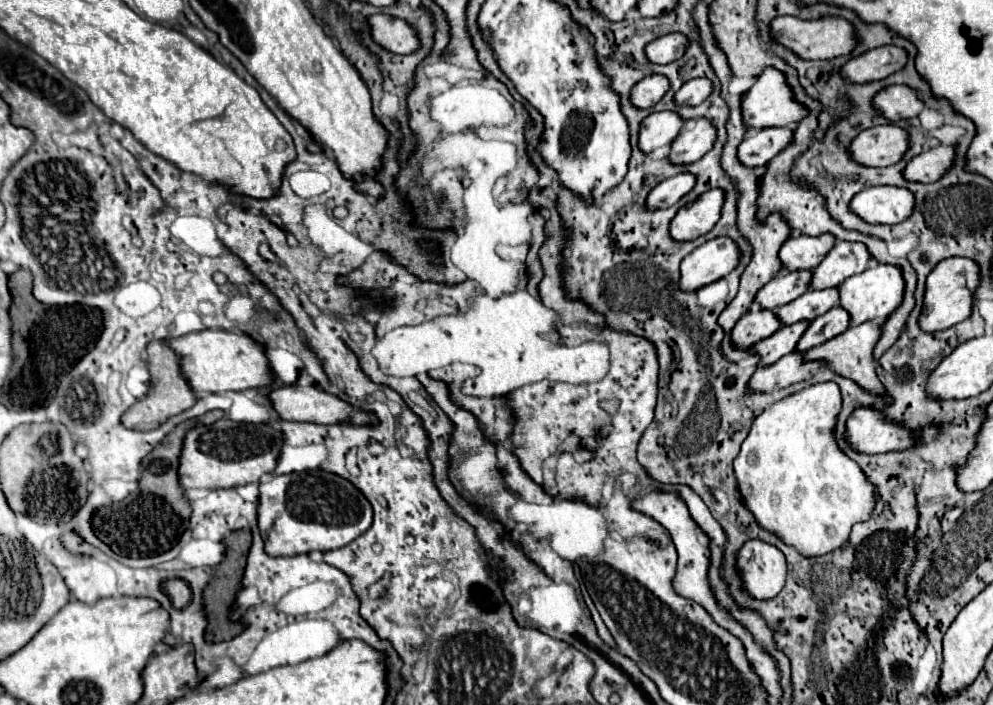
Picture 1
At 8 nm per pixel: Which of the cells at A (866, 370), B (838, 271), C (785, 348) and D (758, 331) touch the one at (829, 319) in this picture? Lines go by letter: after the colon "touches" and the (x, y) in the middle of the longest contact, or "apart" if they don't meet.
A: touches (827, 340)
B: apart
C: touches (800, 337)
D: apart

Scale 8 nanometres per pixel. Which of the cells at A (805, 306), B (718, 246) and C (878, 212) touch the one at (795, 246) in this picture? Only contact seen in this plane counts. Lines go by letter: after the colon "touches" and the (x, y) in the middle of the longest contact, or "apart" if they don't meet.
A: apart
B: apart
C: apart

